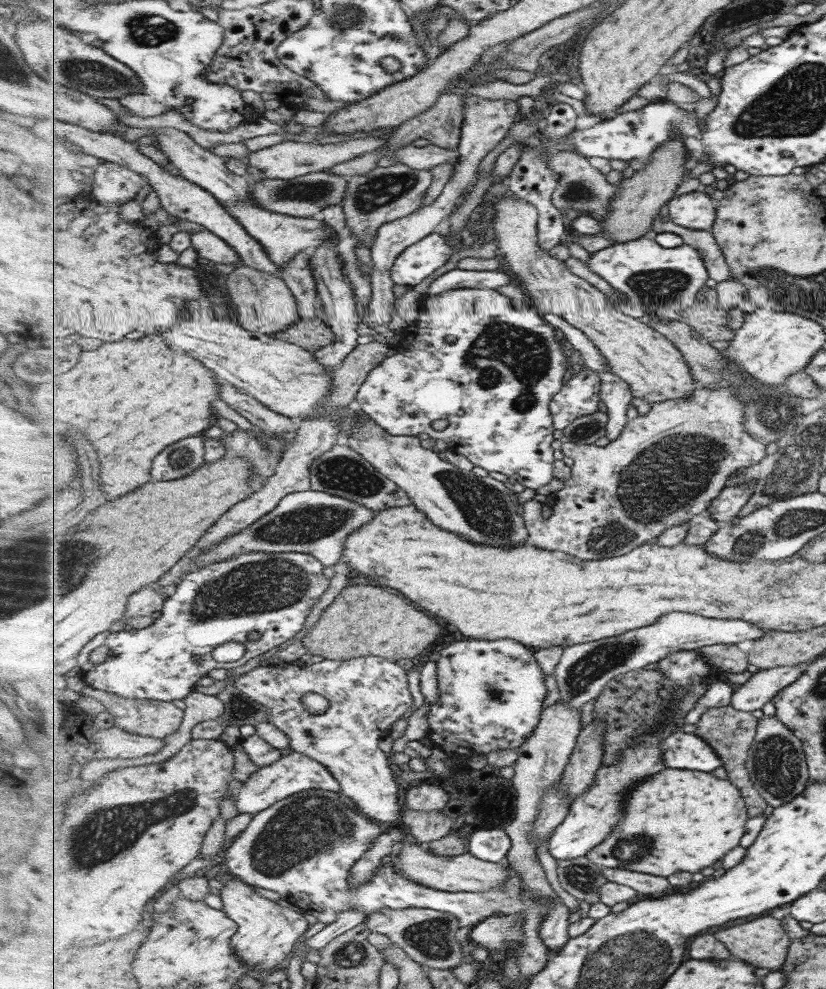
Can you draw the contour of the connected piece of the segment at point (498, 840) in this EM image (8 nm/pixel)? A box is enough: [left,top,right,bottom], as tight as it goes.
[469,829,512,863]

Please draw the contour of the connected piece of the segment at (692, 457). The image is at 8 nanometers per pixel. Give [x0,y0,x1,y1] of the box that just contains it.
[521,383,768,561]

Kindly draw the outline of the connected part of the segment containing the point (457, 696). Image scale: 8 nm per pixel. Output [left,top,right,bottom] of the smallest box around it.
[428,639,547,759]

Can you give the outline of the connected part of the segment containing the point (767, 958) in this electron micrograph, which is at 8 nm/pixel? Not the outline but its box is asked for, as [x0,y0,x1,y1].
[715,915,793,971]

